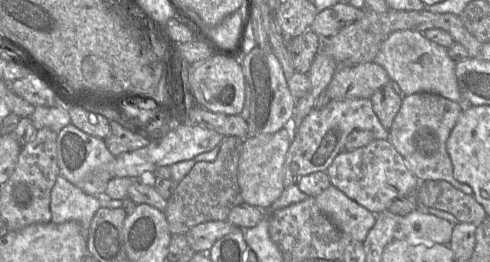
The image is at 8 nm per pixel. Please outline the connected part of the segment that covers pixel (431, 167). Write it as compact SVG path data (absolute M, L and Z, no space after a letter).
M434 93L403 96L400 110L389 130L388 140L420 181L444 180L465 194L473 195L473 189L469 185L454 178L452 162L447 152L447 139L463 110L464 103Z

